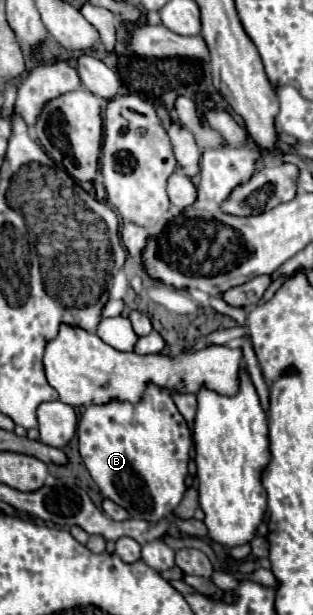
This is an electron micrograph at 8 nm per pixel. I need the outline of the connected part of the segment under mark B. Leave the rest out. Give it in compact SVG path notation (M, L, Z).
M154 383L146 385L146 391L138 403L128 401L108 401L104 405L88 405L80 415L78 423L78 441L80 455L88 467L94 483L100 487L100 493L120 507L128 509L132 519L160 521L160 517L170 517L174 507L182 501L186 493L186 475L190 461L190 427L176 409L172 393L166 387Z

